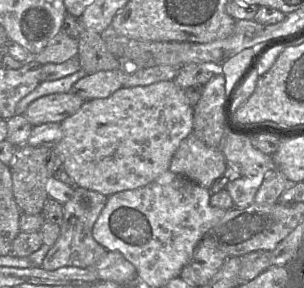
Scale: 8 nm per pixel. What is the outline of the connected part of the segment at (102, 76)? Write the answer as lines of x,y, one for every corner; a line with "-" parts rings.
124,69
87,74
71,87
70,93
84,101
107,98
124,86
125,74

